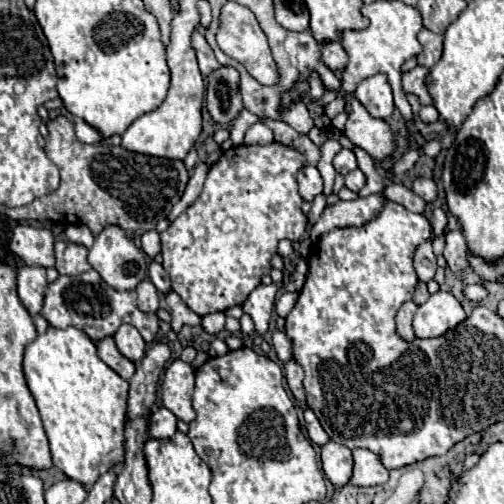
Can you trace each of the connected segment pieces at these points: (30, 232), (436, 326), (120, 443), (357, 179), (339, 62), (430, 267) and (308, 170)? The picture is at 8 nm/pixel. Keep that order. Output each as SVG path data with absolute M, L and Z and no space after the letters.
M18 224L12 230L10 250L24 260L26 266L54 266L54 236L46 228Z
M436 292L424 304L418 306L412 328L416 338L436 338L442 336L446 330L458 326L466 318L464 308L450 292Z
M48 328L24 352L24 376L28 388L40 410L46 436L50 440L50 452L54 466L62 470L70 480L80 484L94 484L98 476L114 468L124 458L124 424L126 424L126 400L128 382L120 378L110 366L106 366L98 354L94 342L78 328Z
M356 168L356 170L352 170L352 172L348 172L348 174L346 174L346 186L348 186L350 190L358 192L364 184L366 184L366 176L362 174L362 170L360 170L360 168Z
M334 42L334 44L322 44L320 50L322 50L324 64L326 64L330 70L344 70L344 68L346 68L348 56L346 56L346 50L342 48L340 42Z
M431 240L424 242L424 244L416 250L416 256L414 256L414 268L416 268L418 278L420 278L422 282L432 280L434 274L436 274L436 268L438 268L431 243Z
M306 164L298 170L298 190L306 202L312 202L314 196L322 192L322 176L316 166Z

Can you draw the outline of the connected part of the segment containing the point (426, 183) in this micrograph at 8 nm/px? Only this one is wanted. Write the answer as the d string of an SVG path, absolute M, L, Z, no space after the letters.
M416 178L414 184L412 184L412 190L426 202L434 202L436 194L438 194L436 184L434 184L432 178Z

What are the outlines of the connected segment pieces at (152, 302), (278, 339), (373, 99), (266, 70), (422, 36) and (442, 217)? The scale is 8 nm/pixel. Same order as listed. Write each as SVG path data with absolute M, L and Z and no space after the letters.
M142 280L136 286L136 294L138 294L136 306L142 312L156 312L158 310L158 290L154 288L154 284L150 280Z
M274 332L272 344L274 344L274 350L276 350L280 362L286 364L292 360L292 342L288 340L288 336L284 332Z
M370 76L370 78L362 80L358 84L354 96L374 118L388 118L394 110L392 90L386 84L386 76Z
M226 2L222 6L220 12L220 28L216 34L216 42L220 46L220 50L232 58L236 58L238 62L244 64L244 68L262 84L276 84L278 82L278 68L274 64L266 34L262 32L262 28L258 26L258 22L254 20L254 14L240 4L234 2Z
M422 28L420 34L418 34L418 40L424 48L422 54L418 56L418 64L426 66L426 68L432 68L442 56L442 36L430 32L428 28Z
M436 209L433 211L433 218L431 221L434 237L439 237L444 234L444 228L447 226L448 219L445 212L442 209Z

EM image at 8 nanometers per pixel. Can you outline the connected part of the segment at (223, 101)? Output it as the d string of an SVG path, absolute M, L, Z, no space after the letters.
M220 66L208 74L206 108L214 122L230 124L242 110L240 74L232 66Z

